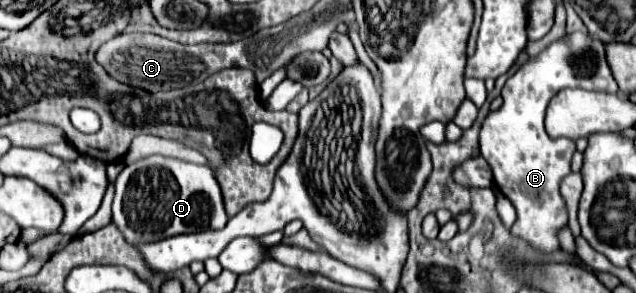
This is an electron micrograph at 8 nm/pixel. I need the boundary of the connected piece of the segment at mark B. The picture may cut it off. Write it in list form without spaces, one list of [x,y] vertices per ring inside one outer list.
[[[568,33],[550,43],[536,57],[528,59],[528,63],[506,81],[502,89],[502,107],[488,113],[480,129],[480,153],[490,163],[498,189],[512,201],[518,213],[510,233],[542,255],[560,249],[558,233],[568,225],[568,211],[560,193],[560,183],[572,173],[576,143],[568,137],[550,141],[544,129],[544,115],[550,99],[566,87],[618,93],[618,83],[606,61],[604,43],[590,33]]]

